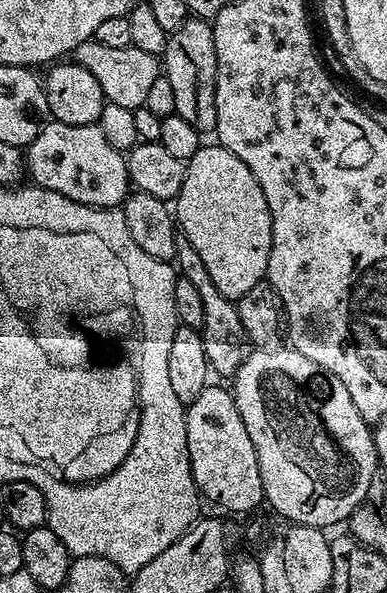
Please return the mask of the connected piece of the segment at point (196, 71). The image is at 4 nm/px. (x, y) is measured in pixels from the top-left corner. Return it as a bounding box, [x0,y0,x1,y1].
[162,18,216,134]

